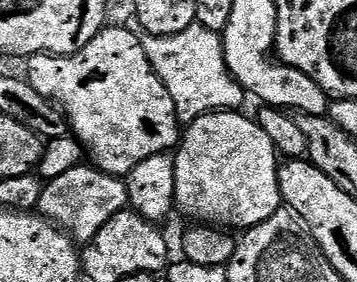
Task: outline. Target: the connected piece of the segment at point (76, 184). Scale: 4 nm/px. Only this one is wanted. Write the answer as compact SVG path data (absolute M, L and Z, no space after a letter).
M80 162L73 170L65 170L61 178L53 178L44 185L37 212L66 230L72 240L86 246L97 230L101 230L109 218L124 211L128 204L126 179Z

